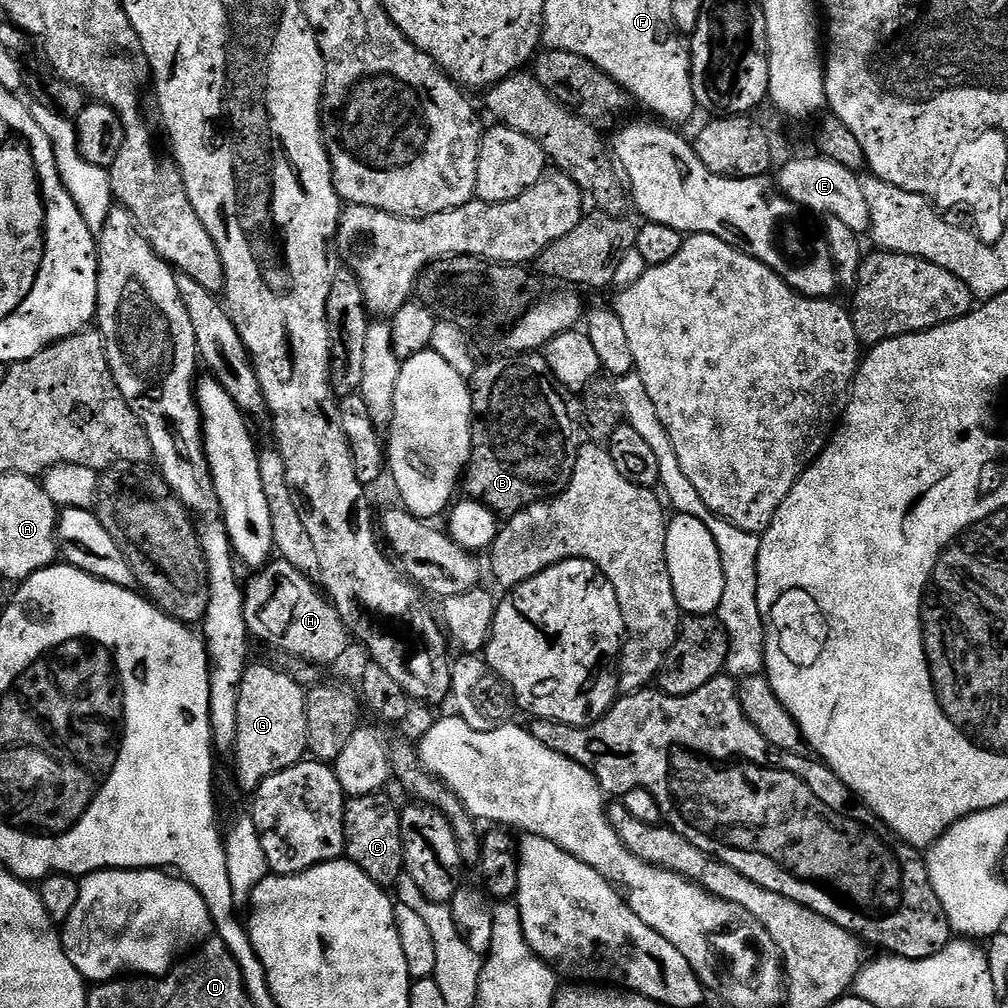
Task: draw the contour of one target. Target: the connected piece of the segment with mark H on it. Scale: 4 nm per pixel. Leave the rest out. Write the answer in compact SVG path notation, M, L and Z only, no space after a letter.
M276 558L265 564L253 576L256 577L249 584L247 581L244 588L244 613L246 614L248 631L255 639L257 636L258 639L273 644L278 651L289 652L290 655L296 656L292 658L297 661L317 666L332 664L347 654L348 640L350 641L347 626L342 622L332 601L305 573L294 570L294 566L290 566L290 562Z

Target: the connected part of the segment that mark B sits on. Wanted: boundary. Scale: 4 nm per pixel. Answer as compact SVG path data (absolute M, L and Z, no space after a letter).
M500 354L497 360L488 360L479 365L476 373L470 378L470 387L472 390L472 453L468 459L468 466L464 469L462 477L462 488L466 491L467 499L477 500L479 504L484 504L495 512L497 517L507 518L518 514L523 508L529 508L531 504L543 501L545 498L551 498L560 495L564 487L570 482L576 455L582 443L582 411L581 401L576 400L575 395L569 394L560 387L560 383L552 377L552 371L543 355L540 354Z

